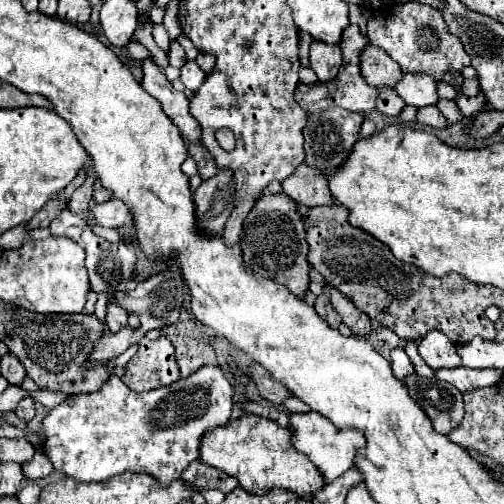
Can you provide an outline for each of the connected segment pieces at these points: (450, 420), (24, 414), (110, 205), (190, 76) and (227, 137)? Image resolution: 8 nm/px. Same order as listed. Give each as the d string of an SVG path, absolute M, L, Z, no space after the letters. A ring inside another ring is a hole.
M418 376L406 380L406 386L410 398L422 406L426 416L432 420L436 432L450 434L462 422L464 418L462 392L452 384Z
M24 398L18 402L18 408L16 408L16 416L22 418L22 420L30 420L34 418L34 400L32 398Z
M110 198L102 204L94 204L88 210L90 210L90 214L92 214L92 218L96 220L98 226L118 230L126 224L132 224L132 216L130 216L126 204L120 202L120 200L114 200L114 198Z
M186 62L186 64L182 66L182 70L180 70L180 82L182 82L184 88L190 90L190 92L196 92L196 90L200 88L200 84L204 82L204 76L206 76L206 74L198 68L196 62Z
M222 128L217 131L217 141L226 151L233 150L236 145L236 139L232 131L228 128Z

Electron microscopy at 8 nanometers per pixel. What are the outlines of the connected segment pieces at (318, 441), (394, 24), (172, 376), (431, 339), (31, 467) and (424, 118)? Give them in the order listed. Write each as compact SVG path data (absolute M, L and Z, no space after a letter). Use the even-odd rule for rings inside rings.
M306 412L306 414L288 414L290 420L290 440L292 446L300 452L304 452L312 464L320 470L320 474L324 476L324 484L328 486L330 482L334 482L336 478L340 478L348 468L352 468L352 460L354 460L354 452L356 448L364 446L364 436L358 430L346 428L346 430L338 430L330 420L326 420L324 416L316 414L316 412Z
M390 2L384 4L380 10L374 12L374 16L370 16L368 20L368 40L378 46L384 48L392 60L396 60L402 68L402 72L412 72L412 74L428 74L436 80L442 80L444 74L460 74L462 68L470 66L470 58L460 42L460 38L456 38L450 30L448 24L444 22L442 14L438 10L434 10L432 6L420 4L420 2ZM418 26L432 26L440 36L440 44L436 50L432 52L424 52L422 48L416 46L416 28Z
M160 336L158 340L140 340L138 352L130 358L124 374L124 382L134 392L154 390L170 386L180 378L180 368L174 356L174 346L168 338Z
M430 330L420 340L418 350L420 350L420 356L424 358L424 362L434 370L460 366L460 356L456 354L456 346L440 330Z
M38 450L38 452L34 454L32 462L26 462L26 464L22 466L22 472L24 472L24 478L26 478L28 482L34 482L34 480L44 480L44 478L48 478L54 470L52 470L50 460L44 456L44 452Z
M436 106L420 108L416 112L416 122L418 124L424 124L424 126L432 126L432 128L446 128L448 126L446 118L440 114L440 110Z

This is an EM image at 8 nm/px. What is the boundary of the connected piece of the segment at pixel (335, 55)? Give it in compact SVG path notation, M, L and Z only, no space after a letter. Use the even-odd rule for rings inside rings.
M326 42L310 44L310 68L316 72L320 82L332 80L342 66L342 50L340 46L328 46Z

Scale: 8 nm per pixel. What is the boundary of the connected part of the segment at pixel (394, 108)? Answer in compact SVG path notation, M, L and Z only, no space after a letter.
M380 88L378 100L376 100L376 110L378 110L378 112L382 112L382 114L386 114L386 116L398 116L404 106L406 106L406 104L402 102L402 98L400 98L394 90Z

